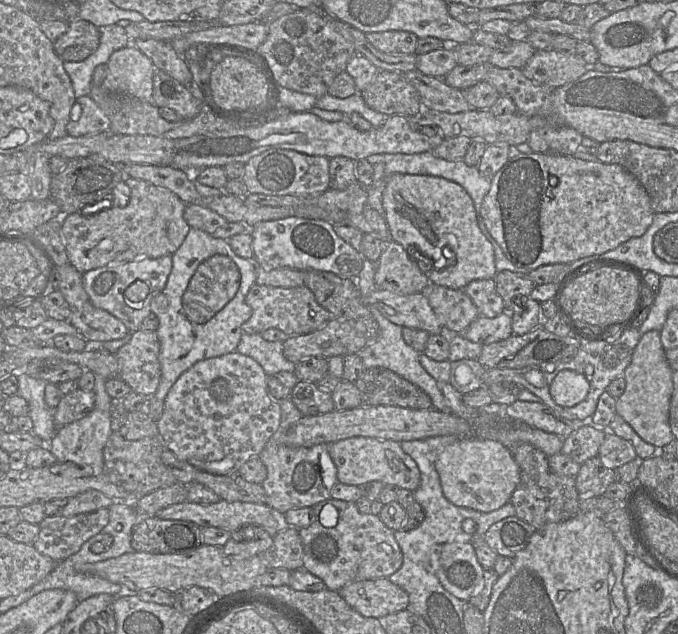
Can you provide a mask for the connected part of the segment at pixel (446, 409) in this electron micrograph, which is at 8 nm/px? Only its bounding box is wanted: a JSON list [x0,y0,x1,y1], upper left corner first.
[359,307,451,413]

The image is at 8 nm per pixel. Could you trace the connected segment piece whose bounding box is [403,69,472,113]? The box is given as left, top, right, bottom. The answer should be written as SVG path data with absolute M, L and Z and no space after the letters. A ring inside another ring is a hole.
M417 69L403 73L404 78L419 92L423 110L435 110L447 113L466 112L472 109L465 99L464 90L459 90L447 85L443 79L427 76Z

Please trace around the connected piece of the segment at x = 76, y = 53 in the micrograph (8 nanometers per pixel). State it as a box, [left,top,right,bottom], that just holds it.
[54,19,99,62]

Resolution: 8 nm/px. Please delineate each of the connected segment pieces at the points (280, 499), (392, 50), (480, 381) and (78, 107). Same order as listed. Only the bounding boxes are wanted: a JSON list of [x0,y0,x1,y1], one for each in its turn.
[[258,396,338,513],[365,30,419,55],[449,359,486,394],[66,96,110,137]]

